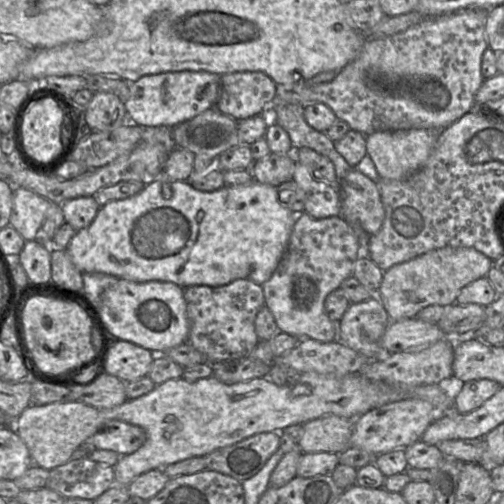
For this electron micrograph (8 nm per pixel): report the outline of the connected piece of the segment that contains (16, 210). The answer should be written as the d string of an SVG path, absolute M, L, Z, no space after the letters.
M14 187L9 224L25 241L40 239L40 228L52 202L24 187Z

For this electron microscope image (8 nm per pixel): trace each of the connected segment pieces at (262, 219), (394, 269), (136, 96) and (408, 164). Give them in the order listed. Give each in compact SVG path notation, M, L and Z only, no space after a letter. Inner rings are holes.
M161 175L151 183L146 184L139 193L125 199L110 201L101 206L91 224L76 231L67 246L67 252L72 263L81 273L104 273L138 283L162 281L172 282L182 288L196 285L218 287L229 284L236 279L248 279L262 285L271 277L286 251L296 216L296 213L278 202L275 186L262 184L256 180L244 185L224 185L218 190L208 192L195 189L188 181L174 180L166 175Z
M446 246L430 250L406 262L395 264L383 272L377 298L383 305L392 321L400 321L416 317L418 312L429 305L448 307L456 302L460 290L471 282L486 277L493 261L472 247Z
M176 71L145 75L137 81L130 83L130 94L124 102L127 112L127 122L145 126L174 127L213 108L220 95L221 76L205 71Z
M408 129L379 131L366 137L367 154L372 159L380 178L400 180L421 168L443 129Z

